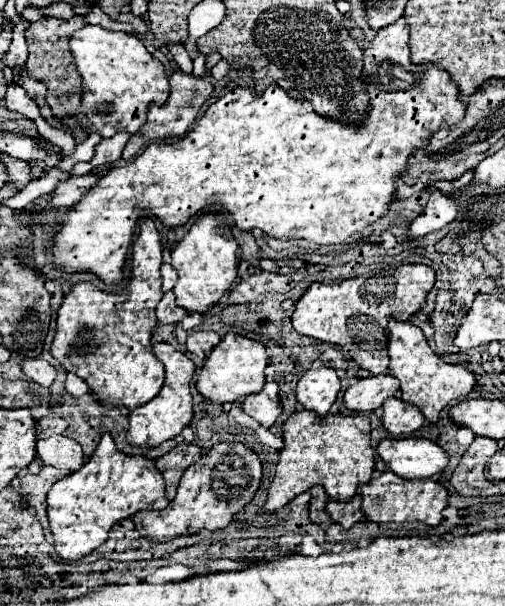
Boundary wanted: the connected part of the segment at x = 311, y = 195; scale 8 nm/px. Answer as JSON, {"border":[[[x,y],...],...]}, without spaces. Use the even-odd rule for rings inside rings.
{"border":[[[398,19],[396,23],[392,23],[390,27],[384,27],[382,31],[376,33],[376,37],[370,41],[370,45],[364,49],[364,79],[366,79],[366,89],[370,93],[370,105],[368,111],[364,113],[362,121],[358,125],[350,125],[344,123],[340,119],[334,117],[324,117],[318,115],[316,111],[312,111],[312,103],[310,101],[300,101],[290,97],[286,91],[282,91],[282,87],[278,85],[270,85],[262,95],[258,95],[256,91],[250,91],[250,87],[234,87],[232,91],[228,91],[224,97],[220,97],[216,103],[212,103],[206,113],[192,125],[192,129],[186,133],[186,139],[180,139],[178,143],[150,143],[144,153],[140,153],[132,163],[124,165],[124,167],[112,167],[90,191],[88,195],[78,201],[76,205],[70,207],[70,215],[68,219],[62,223],[62,227],[58,229],[54,241],[54,263],[58,267],[62,267],[68,273],[76,273],[76,271],[92,271],[96,273],[102,281],[106,283],[118,283],[122,279],[122,267],[126,261],[126,253],[130,247],[130,239],[132,239],[132,231],[136,225],[136,219],[146,217],[146,215],[156,215],[158,219],[162,219],[164,225],[170,227],[178,227],[184,225],[188,221],[190,215],[200,213],[200,211],[208,211],[214,209],[214,205],[222,205],[224,209],[228,209],[234,215],[234,223],[238,225],[238,229],[242,231],[252,231],[252,229],[262,229],[266,235],[278,237],[278,239],[292,239],[292,237],[304,237],[310,239],[314,243],[320,245],[328,245],[328,243],[342,243],[344,239],[348,239],[354,233],[364,231],[368,225],[372,225],[374,221],[378,221],[380,217],[384,217],[390,211],[390,205],[394,201],[398,201],[398,183],[400,183],[400,175],[406,169],[406,163],[410,159],[410,155],[414,153],[414,149],[422,149],[426,147],[426,143],[430,141],[430,135],[434,135],[434,131],[438,131],[444,125],[458,125],[460,119],[466,115],[466,103],[460,95],[458,85],[450,79],[450,75],[436,67],[424,67],[424,65],[414,65],[410,61],[410,51],[408,51],[408,37],[410,37],[410,29],[404,23],[404,19]]]}

